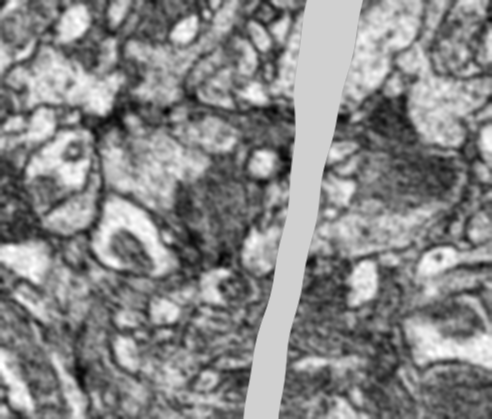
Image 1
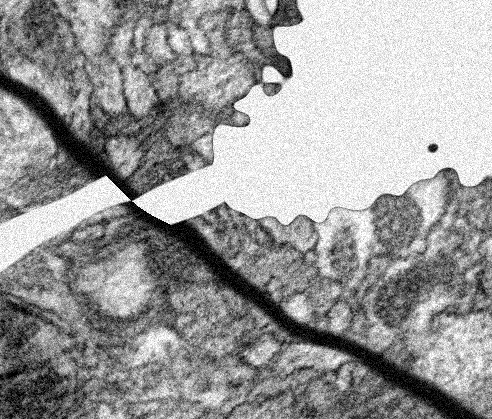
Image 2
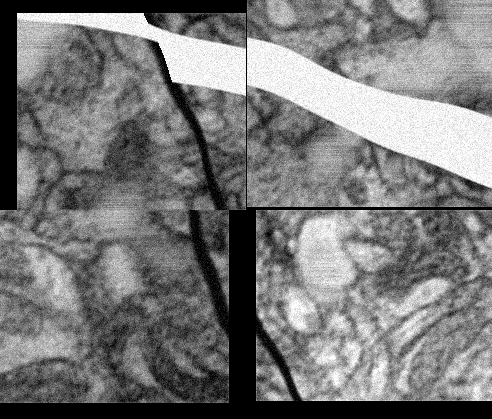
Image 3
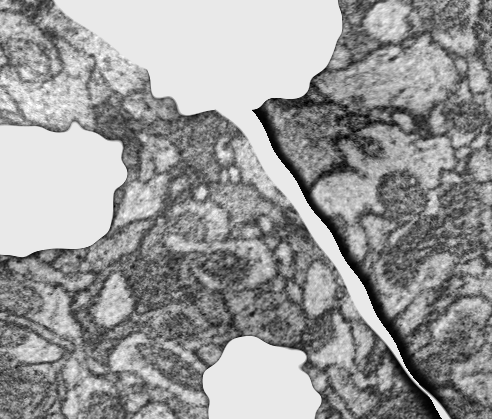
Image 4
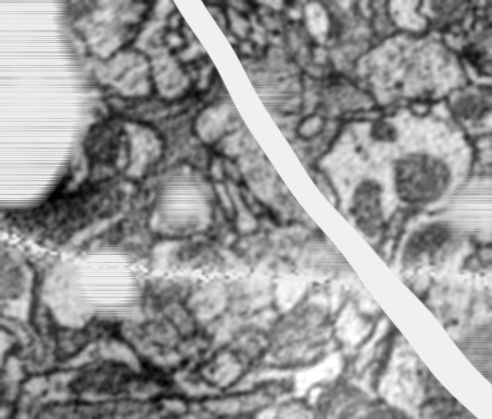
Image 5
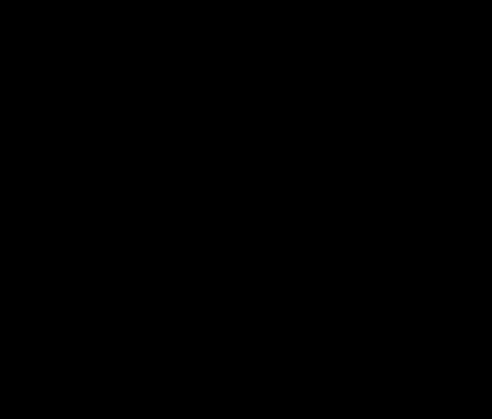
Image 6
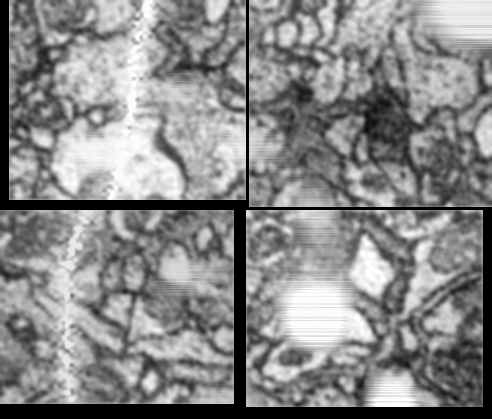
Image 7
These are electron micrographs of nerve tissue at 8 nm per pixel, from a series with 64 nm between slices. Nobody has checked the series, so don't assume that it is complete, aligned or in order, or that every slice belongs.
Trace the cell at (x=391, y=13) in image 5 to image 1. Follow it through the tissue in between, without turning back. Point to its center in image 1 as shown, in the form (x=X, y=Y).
(x=75, y=21)

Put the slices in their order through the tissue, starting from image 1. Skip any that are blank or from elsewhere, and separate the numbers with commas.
1, 3, 4, 7, 2, 5

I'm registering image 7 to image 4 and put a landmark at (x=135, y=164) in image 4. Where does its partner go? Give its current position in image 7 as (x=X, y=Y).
(x=368, y=147)

